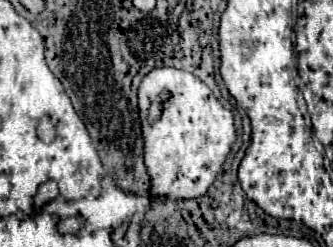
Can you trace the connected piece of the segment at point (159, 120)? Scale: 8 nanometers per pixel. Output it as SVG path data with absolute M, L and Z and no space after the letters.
M172 67L152 69L142 79L138 109L144 137L144 163L150 173L152 195L172 199L204 195L236 139L232 113L220 105L206 83L188 71Z

